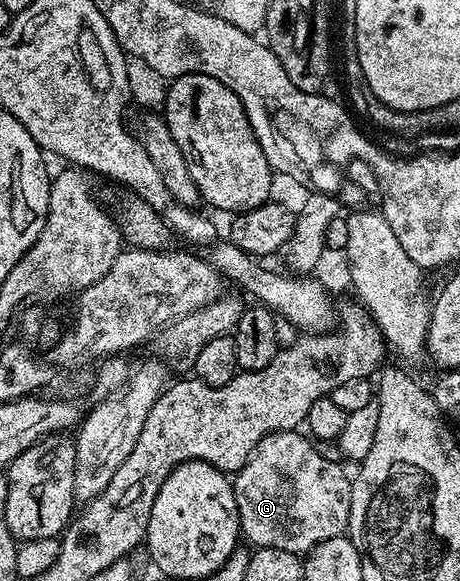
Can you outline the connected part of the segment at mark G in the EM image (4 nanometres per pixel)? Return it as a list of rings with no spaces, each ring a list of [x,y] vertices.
[[[299,430],[262,437],[232,479],[243,538],[253,548],[282,549],[303,556],[314,545],[345,534],[352,479],[342,468],[340,463],[326,461],[323,450]]]

